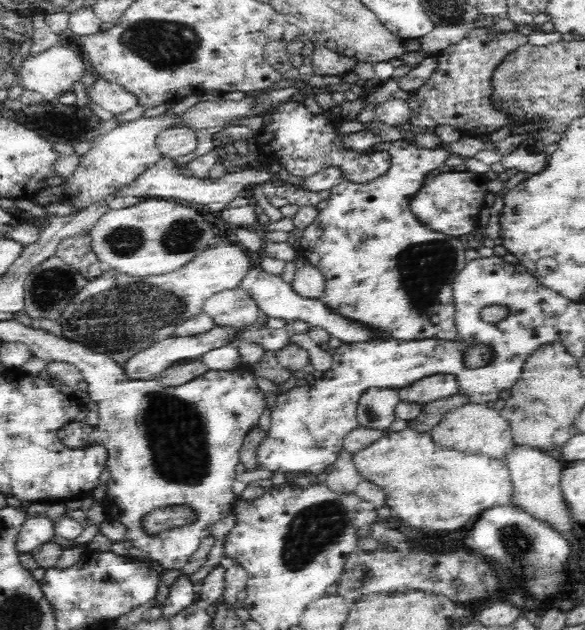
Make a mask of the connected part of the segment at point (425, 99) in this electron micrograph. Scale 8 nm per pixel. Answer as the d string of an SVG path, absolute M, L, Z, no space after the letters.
M492 27L469 30L465 38L437 52L438 70L415 94L420 104L417 129L452 126L464 136L481 138L509 123L490 101L490 76L506 54L528 43L527 35L517 31L496 32Z

